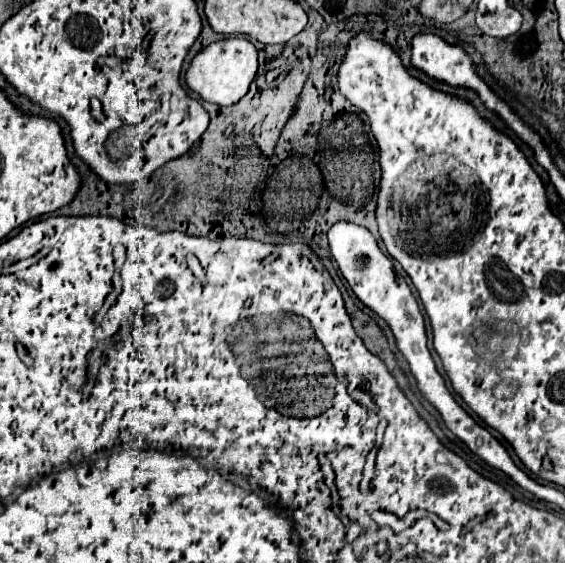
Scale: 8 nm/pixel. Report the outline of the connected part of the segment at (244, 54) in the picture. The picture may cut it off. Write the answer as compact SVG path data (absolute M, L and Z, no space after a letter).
M225 38L213 42L197 54L187 70L187 86L197 92L203 100L217 106L237 104L249 90L257 74L257 48L247 38Z

